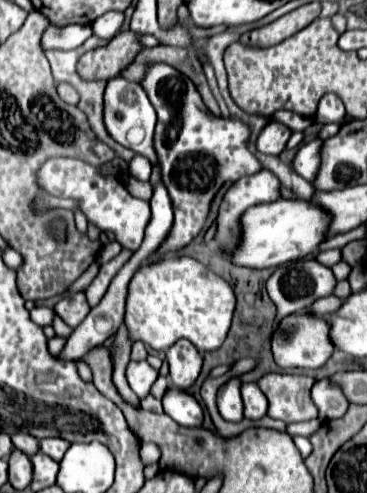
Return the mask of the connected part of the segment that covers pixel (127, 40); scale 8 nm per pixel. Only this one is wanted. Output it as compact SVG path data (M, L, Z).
M124 30L114 36L106 46L84 52L78 58L76 72L82 80L110 80L114 76L120 76L124 66L132 62L140 48L142 46L136 40L136 34Z

